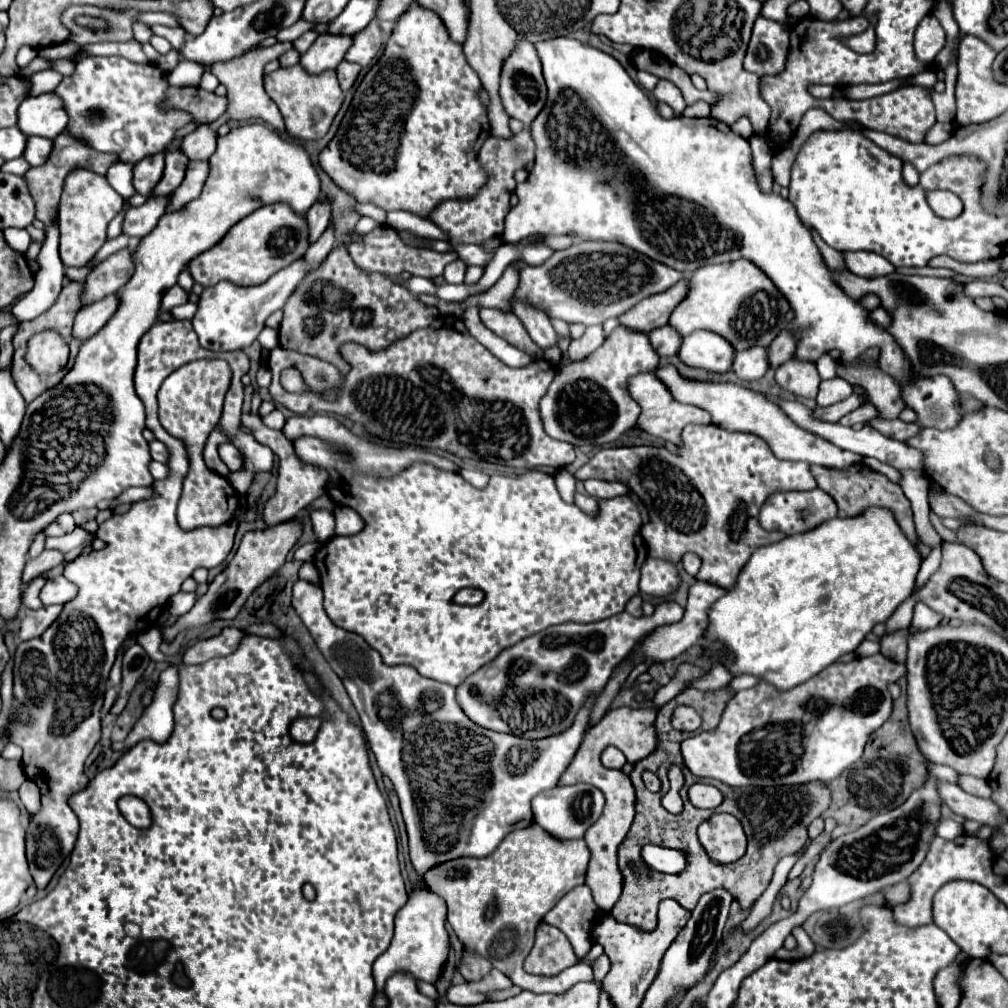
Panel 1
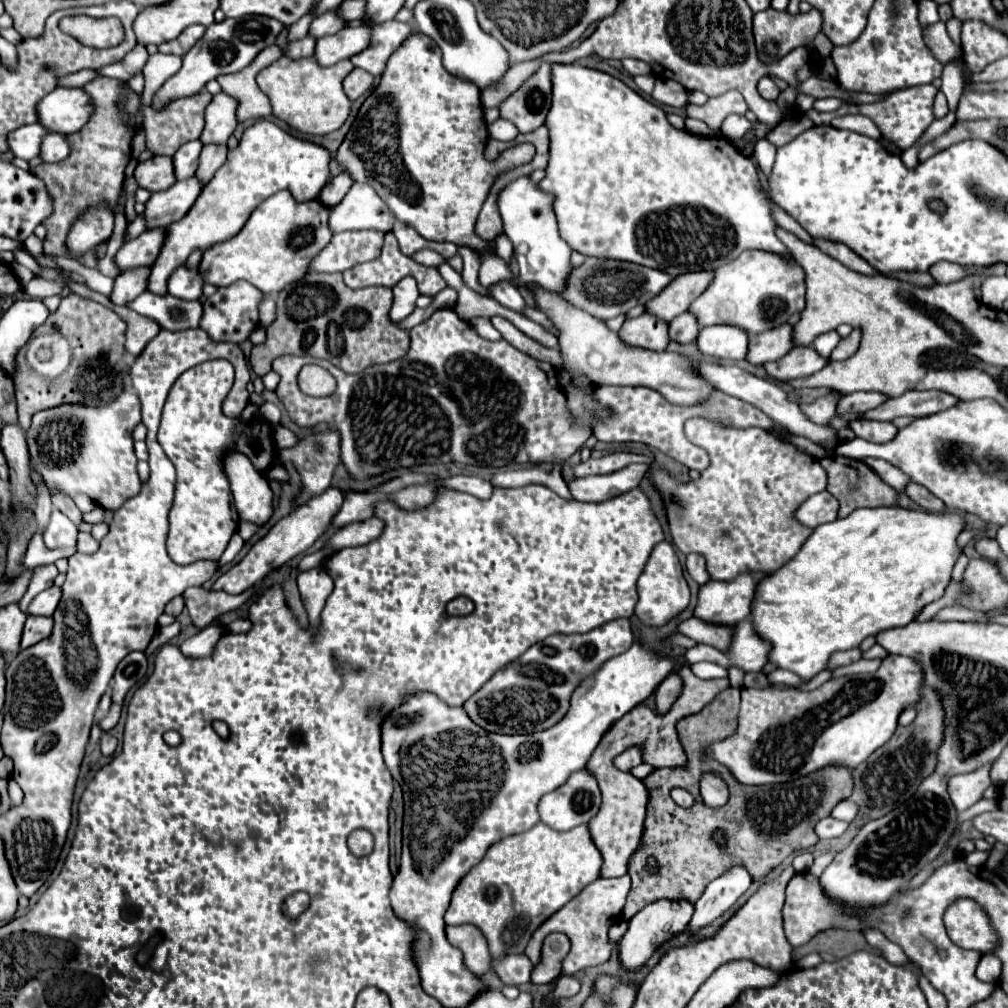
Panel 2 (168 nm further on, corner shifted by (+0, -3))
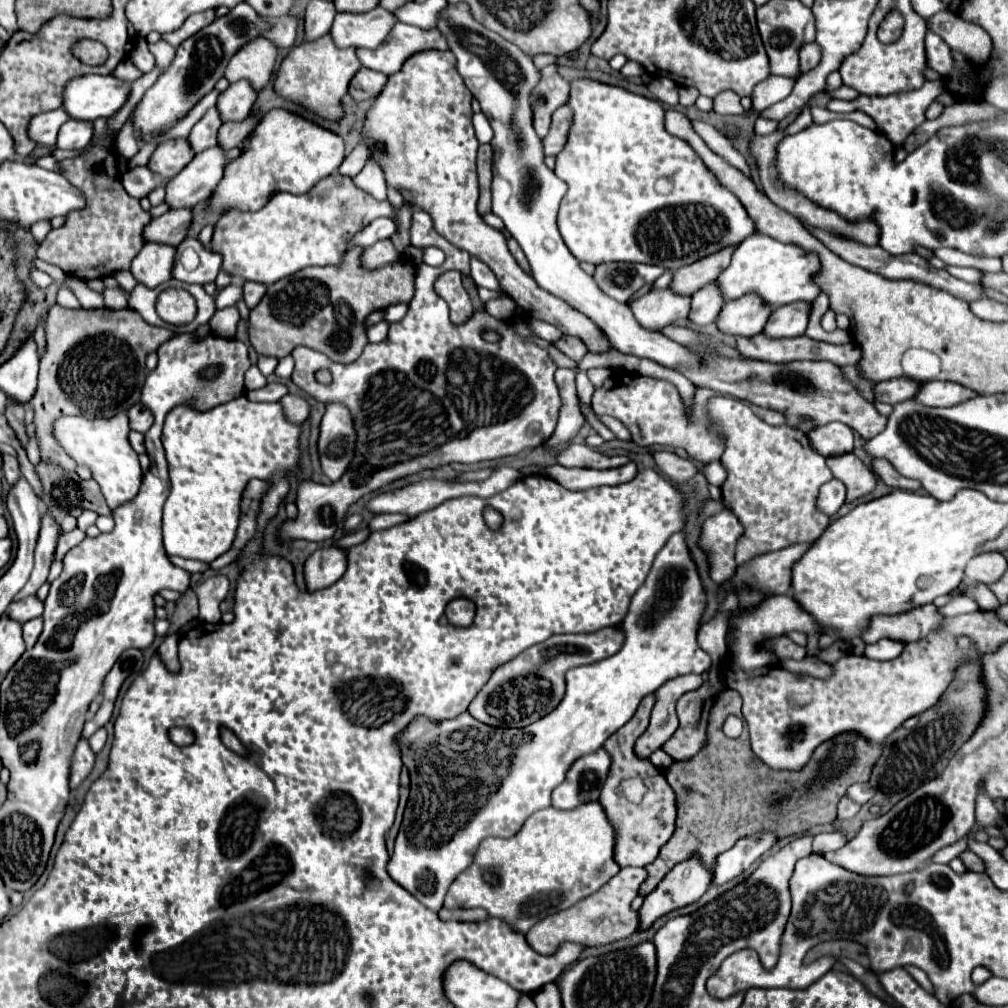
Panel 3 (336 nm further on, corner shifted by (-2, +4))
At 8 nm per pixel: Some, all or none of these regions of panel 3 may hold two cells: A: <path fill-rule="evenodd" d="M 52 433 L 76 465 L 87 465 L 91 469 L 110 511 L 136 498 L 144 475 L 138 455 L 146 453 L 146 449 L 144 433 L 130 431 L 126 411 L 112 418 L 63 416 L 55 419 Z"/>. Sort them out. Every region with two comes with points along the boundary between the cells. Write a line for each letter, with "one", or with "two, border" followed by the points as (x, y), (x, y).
A: two, border (130, 431), (127, 434), (127, 439), (137, 455)

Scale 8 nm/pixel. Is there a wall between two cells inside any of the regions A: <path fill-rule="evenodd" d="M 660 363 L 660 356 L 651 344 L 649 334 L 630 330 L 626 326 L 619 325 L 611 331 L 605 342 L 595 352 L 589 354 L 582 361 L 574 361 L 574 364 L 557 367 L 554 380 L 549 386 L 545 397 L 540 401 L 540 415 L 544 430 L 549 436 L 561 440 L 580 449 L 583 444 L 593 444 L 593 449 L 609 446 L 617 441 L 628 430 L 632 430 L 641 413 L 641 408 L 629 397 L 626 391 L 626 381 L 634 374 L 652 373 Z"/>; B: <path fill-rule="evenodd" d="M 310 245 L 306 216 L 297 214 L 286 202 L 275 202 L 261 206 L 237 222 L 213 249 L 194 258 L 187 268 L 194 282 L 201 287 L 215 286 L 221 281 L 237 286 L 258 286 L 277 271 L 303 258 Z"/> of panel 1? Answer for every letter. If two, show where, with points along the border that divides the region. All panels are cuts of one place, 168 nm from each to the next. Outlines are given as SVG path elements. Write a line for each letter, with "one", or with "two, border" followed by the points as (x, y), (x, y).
A: one
B: one

